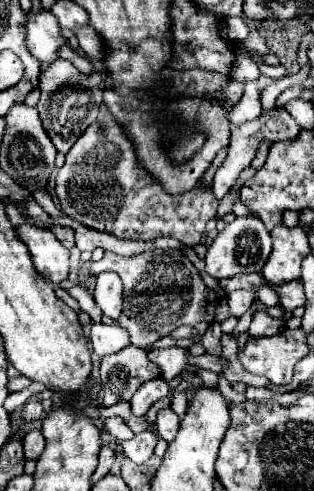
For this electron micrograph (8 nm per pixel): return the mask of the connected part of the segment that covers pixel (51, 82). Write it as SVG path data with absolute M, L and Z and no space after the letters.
M57 59L43 69L39 77L41 99L37 103L37 111L41 115L47 135L51 137L59 153L65 155L75 145L75 141L83 135L83 131L97 119L97 113L103 101L101 93L103 93L105 79L107 79L105 71L83 75L73 67L71 61L65 61L65 59Z

